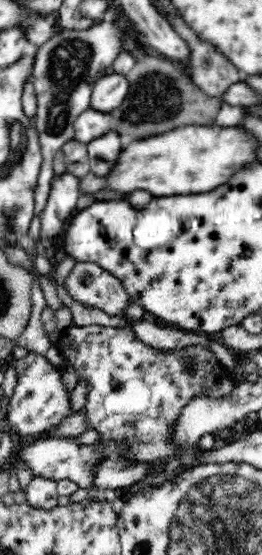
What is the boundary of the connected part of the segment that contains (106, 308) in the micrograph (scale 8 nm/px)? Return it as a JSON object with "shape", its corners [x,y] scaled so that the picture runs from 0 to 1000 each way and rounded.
{"shape":[[[294,474],[256,505],[256,530],[321,553],[382,555],[416,569],[481,573],[485,555],[515,546],[462,505],[355,474]]]}

